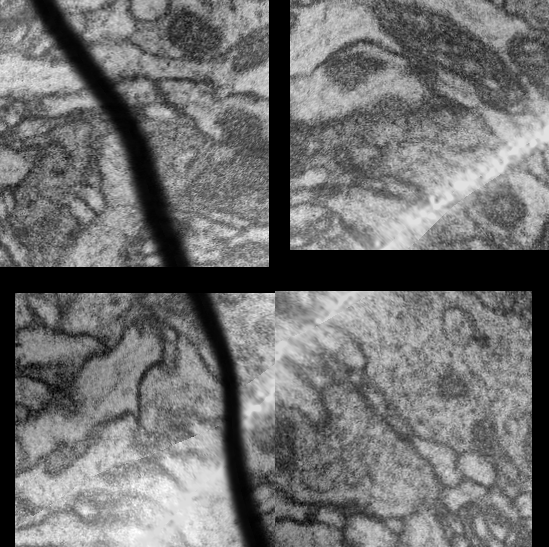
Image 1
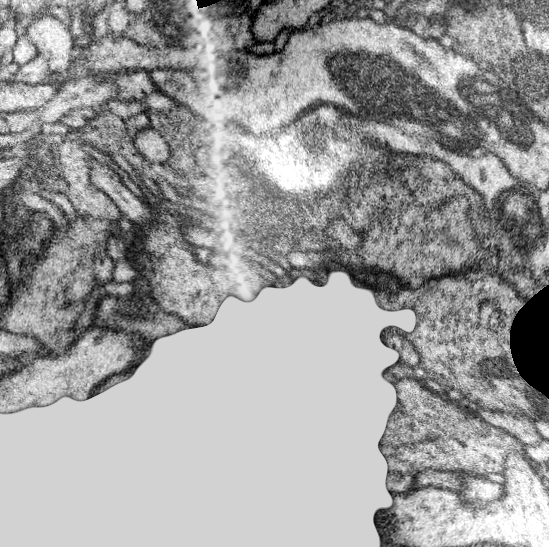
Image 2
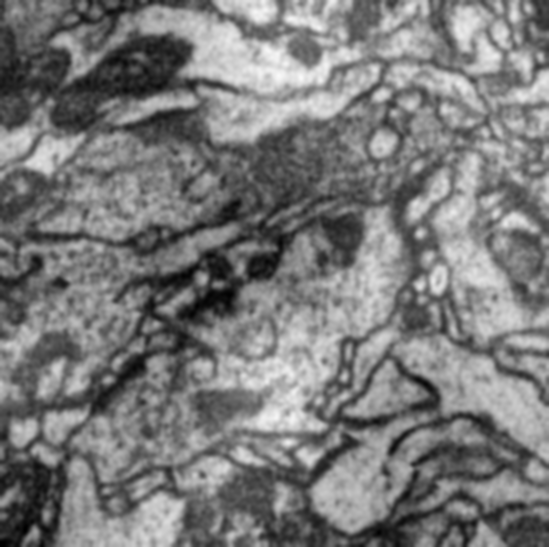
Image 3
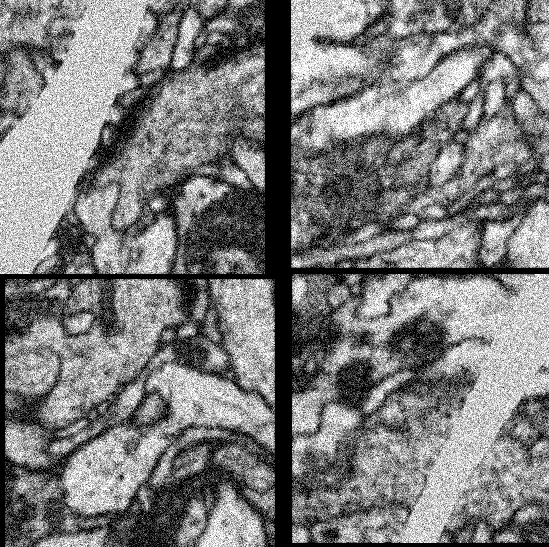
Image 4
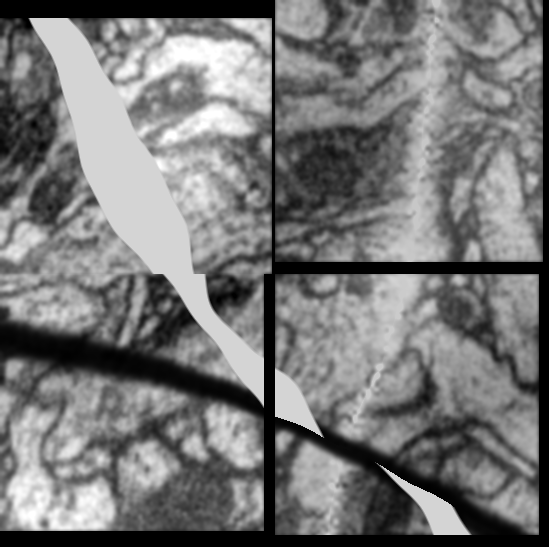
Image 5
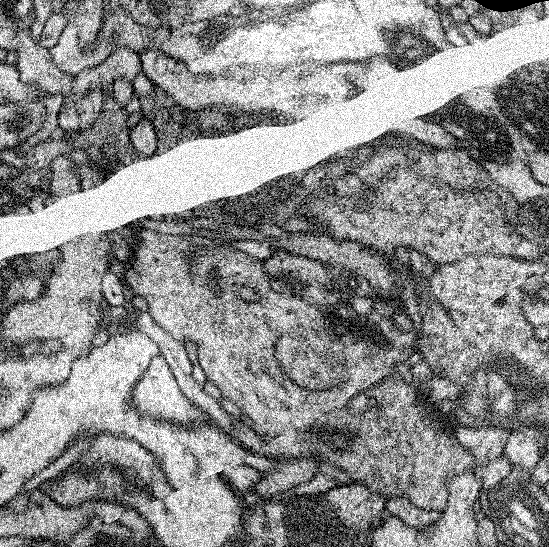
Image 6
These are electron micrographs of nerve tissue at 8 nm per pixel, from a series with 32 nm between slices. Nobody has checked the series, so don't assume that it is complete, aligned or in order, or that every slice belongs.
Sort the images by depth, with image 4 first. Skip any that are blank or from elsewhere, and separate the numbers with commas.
4, 5, 6, 3, 2, 1

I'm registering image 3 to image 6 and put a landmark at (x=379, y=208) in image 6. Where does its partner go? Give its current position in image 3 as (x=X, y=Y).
(x=183, y=198)

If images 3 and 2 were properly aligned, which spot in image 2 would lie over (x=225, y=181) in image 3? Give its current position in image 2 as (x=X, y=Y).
(x=320, y=229)

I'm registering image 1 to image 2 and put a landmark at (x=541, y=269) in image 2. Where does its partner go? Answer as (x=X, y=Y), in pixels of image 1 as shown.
(x=526, y=237)

